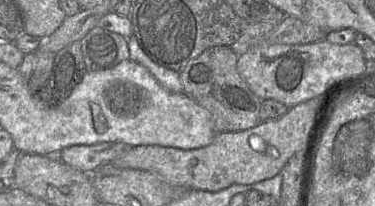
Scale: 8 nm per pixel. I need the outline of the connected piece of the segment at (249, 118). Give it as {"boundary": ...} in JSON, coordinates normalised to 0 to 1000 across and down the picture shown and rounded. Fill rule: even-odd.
{"boundary":[[[573,223],[549,238],[475,350],[488,447],[560,544],[576,646],[648,636],[691,597],[699,490],[640,369],[632,286],[616,228]]]}

